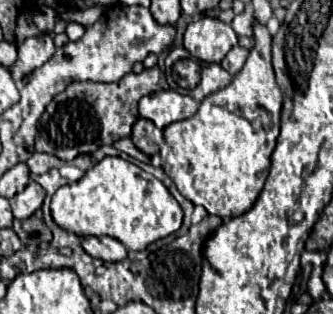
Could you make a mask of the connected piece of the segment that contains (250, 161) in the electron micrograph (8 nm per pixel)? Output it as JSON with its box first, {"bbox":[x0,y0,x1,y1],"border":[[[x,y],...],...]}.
{"bbox":[160,23,282,217],"border":[[[254,23],[254,39],[256,39],[256,45],[250,51],[246,65],[234,75],[232,83],[208,95],[200,103],[196,115],[192,115],[190,119],[168,125],[164,129],[164,143],[160,146],[162,167],[176,183],[178,191],[186,199],[190,199],[194,205],[202,205],[210,215],[218,215],[218,217],[236,217],[246,213],[254,205],[254,201],[258,199],[264,187],[266,171],[270,167],[270,155],[274,151],[278,131],[280,131],[278,125],[280,125],[280,109],[282,109],[282,91],[274,79],[272,37],[266,27]]]}

